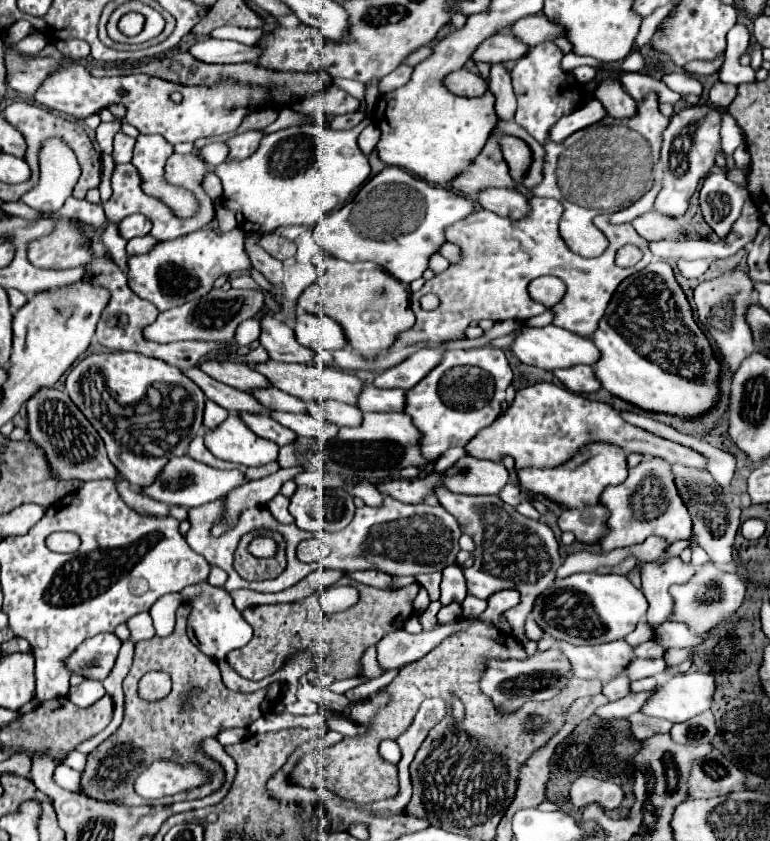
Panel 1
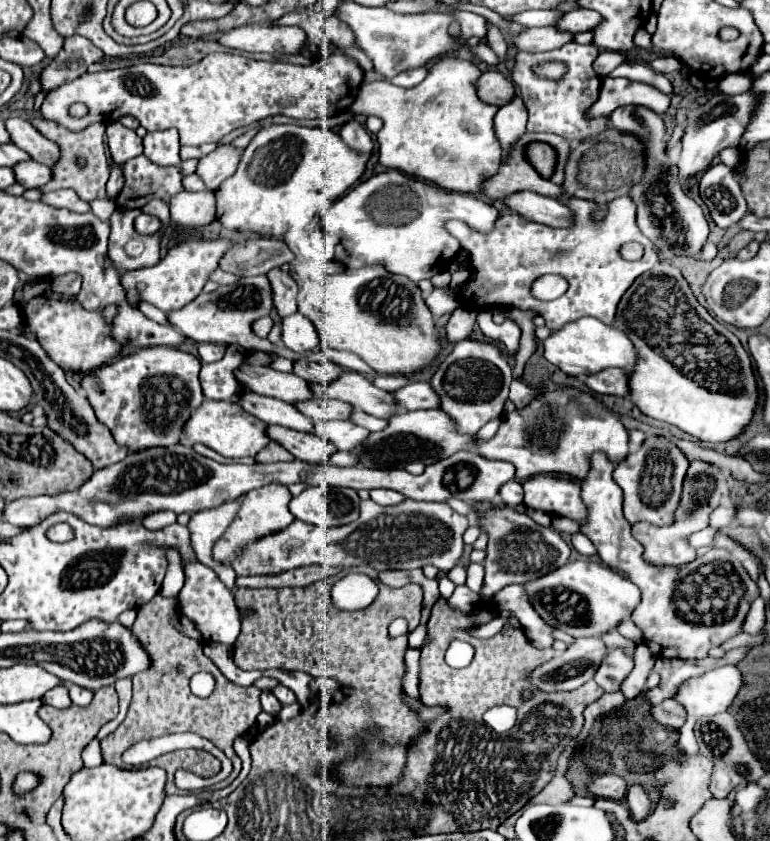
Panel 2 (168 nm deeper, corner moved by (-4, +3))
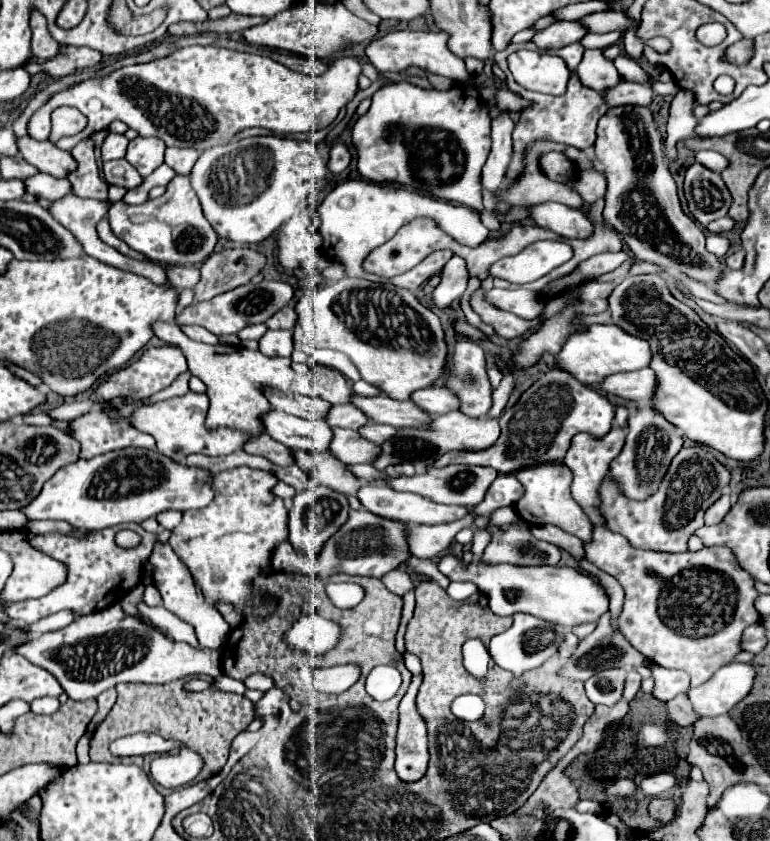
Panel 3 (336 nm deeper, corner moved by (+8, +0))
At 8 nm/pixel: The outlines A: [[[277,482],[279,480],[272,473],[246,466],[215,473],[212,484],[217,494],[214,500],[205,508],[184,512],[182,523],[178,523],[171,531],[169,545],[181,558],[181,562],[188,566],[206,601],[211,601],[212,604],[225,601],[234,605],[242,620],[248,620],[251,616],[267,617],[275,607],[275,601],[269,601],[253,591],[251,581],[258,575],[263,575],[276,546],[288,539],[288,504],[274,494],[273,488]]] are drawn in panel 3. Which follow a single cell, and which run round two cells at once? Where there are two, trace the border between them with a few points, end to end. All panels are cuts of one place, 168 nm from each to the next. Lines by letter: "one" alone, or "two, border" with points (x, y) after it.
A: one

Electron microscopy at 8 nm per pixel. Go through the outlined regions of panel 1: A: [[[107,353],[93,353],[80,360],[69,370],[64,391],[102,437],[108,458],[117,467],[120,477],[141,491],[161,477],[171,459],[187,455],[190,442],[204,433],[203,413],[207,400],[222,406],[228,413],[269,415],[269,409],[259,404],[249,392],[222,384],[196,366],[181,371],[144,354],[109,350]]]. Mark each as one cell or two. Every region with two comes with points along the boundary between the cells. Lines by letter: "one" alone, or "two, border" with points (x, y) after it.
A: two, border (183, 371), (195, 385), (208, 399)

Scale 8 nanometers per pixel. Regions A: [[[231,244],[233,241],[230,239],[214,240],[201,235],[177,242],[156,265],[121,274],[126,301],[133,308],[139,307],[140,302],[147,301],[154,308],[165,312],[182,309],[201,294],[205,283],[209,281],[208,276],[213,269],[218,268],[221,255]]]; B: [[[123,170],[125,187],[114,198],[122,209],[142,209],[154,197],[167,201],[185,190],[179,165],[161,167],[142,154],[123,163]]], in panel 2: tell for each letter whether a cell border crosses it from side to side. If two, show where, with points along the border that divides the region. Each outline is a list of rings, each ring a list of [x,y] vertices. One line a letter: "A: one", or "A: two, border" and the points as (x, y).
A: one
B: one

